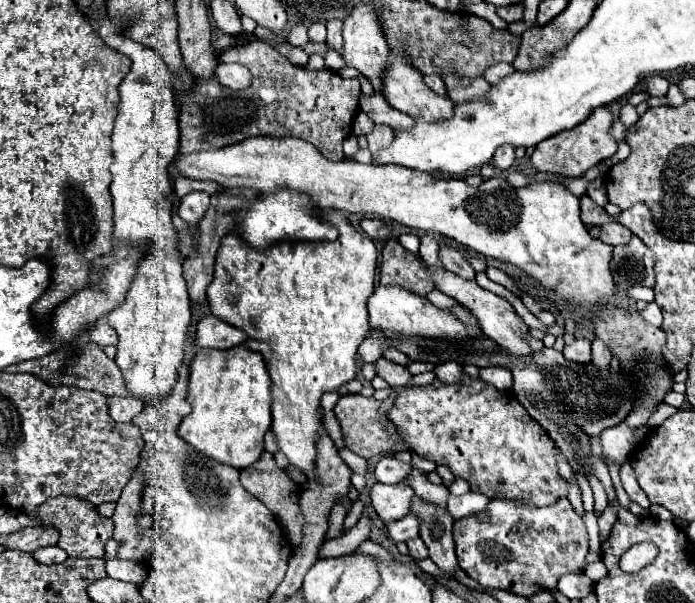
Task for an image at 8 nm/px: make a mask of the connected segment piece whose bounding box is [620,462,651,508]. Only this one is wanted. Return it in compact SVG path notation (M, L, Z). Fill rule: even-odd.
M624 462L624 464L622 464L622 468L620 468L620 478L622 478L622 486L624 486L624 490L626 490L626 494L630 496L632 502L640 504L642 508L648 508L648 506L651 505L651 503L648 502L648 498L646 498L646 494L644 494L644 490L638 486L638 482L636 482L636 478L634 478L634 472L632 472L630 462Z

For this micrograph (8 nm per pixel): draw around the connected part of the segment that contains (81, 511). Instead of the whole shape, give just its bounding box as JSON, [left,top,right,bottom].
[28,496,114,558]

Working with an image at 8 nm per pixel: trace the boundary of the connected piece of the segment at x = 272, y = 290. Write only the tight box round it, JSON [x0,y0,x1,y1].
[208,210,378,480]

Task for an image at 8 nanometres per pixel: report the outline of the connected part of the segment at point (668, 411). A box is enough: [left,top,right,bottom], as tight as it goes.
[648,404,678,428]

